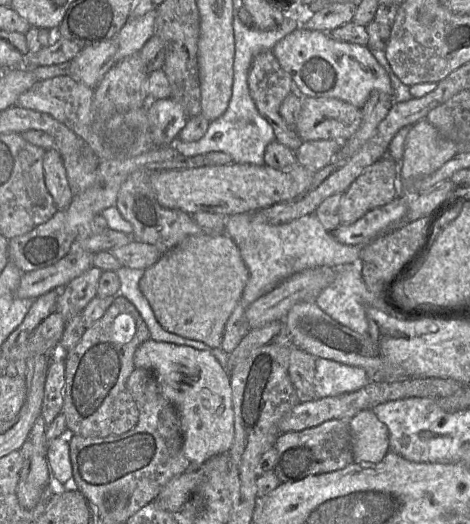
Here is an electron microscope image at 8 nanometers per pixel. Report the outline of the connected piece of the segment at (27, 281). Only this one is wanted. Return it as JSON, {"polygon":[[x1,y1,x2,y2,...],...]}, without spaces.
{"polygon":[[76,250,76,252,68,253,53,265,24,273,16,290,16,296,35,300,50,290,62,288,89,270,94,257,93,253]]}

